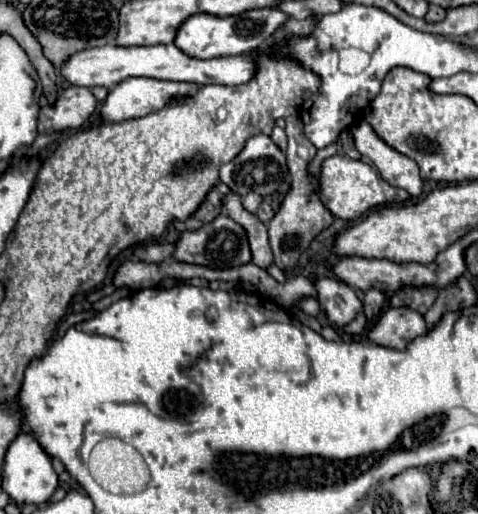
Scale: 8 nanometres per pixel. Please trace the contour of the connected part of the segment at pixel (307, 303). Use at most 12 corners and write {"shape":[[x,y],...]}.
{"shape":[[300,298],[298,308],[310,316],[318,316],[316,298]]}

